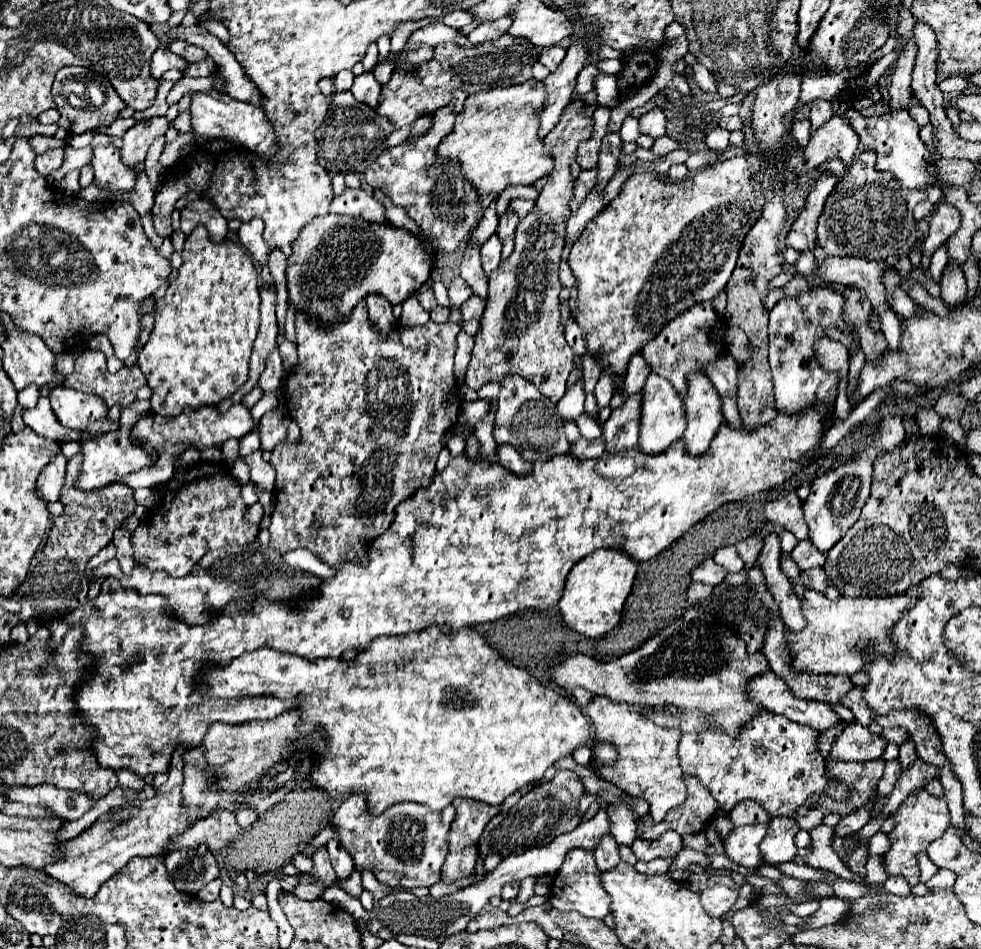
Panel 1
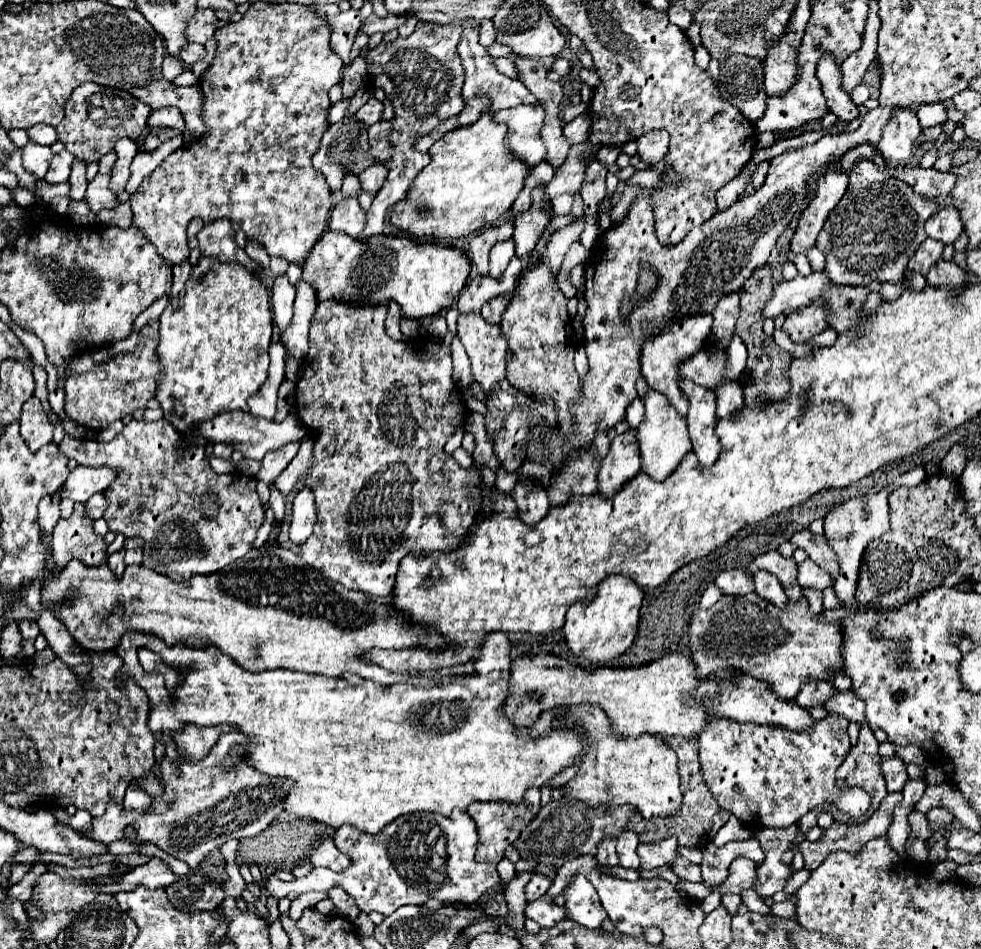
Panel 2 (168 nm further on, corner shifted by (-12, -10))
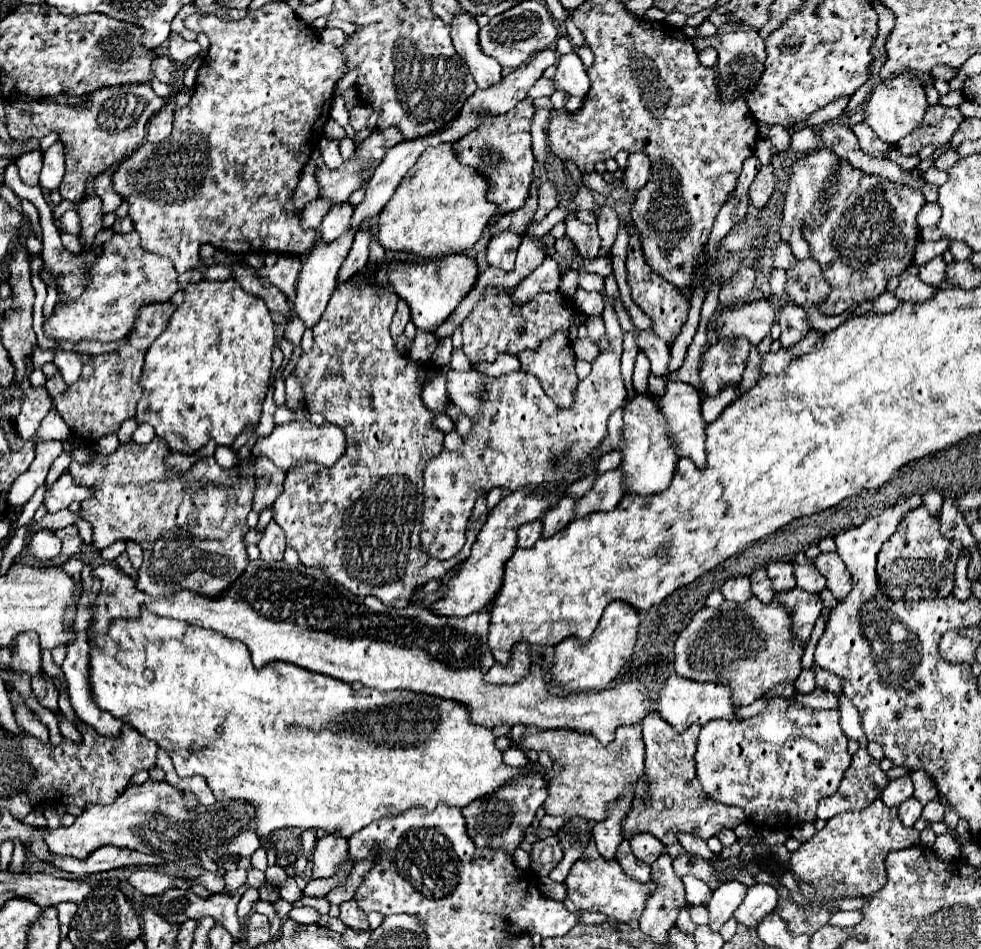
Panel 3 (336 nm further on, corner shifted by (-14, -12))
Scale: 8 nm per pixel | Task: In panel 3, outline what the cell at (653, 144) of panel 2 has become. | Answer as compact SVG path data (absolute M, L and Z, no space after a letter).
M643 152L631 154L629 164L623 172L623 188L629 192L643 188L649 180L649 174L651 174L651 160Z

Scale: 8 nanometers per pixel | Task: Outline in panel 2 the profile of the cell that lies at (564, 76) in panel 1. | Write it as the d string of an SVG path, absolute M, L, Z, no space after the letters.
M545 104L517 106L509 110L495 112L497 122L507 124L507 148L515 152L525 164L535 166L545 160L547 148L539 136L545 122Z

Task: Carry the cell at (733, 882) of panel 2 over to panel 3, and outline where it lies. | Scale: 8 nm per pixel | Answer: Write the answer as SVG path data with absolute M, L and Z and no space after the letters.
M727 882L727 884L721 884L711 900L707 902L707 912L709 912L709 928L713 932L719 932L719 928L733 916L735 908L743 902L743 896L747 892L747 886L743 886L741 882Z

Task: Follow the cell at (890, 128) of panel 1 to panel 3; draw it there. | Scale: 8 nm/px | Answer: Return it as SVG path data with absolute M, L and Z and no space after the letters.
M899 74L891 80L881 80L871 90L869 100L863 104L863 114L865 114L865 122L875 130L875 134L881 140L889 144L897 144L903 136L907 136L909 132L921 126L925 108L927 108L927 98L921 80L911 74Z

